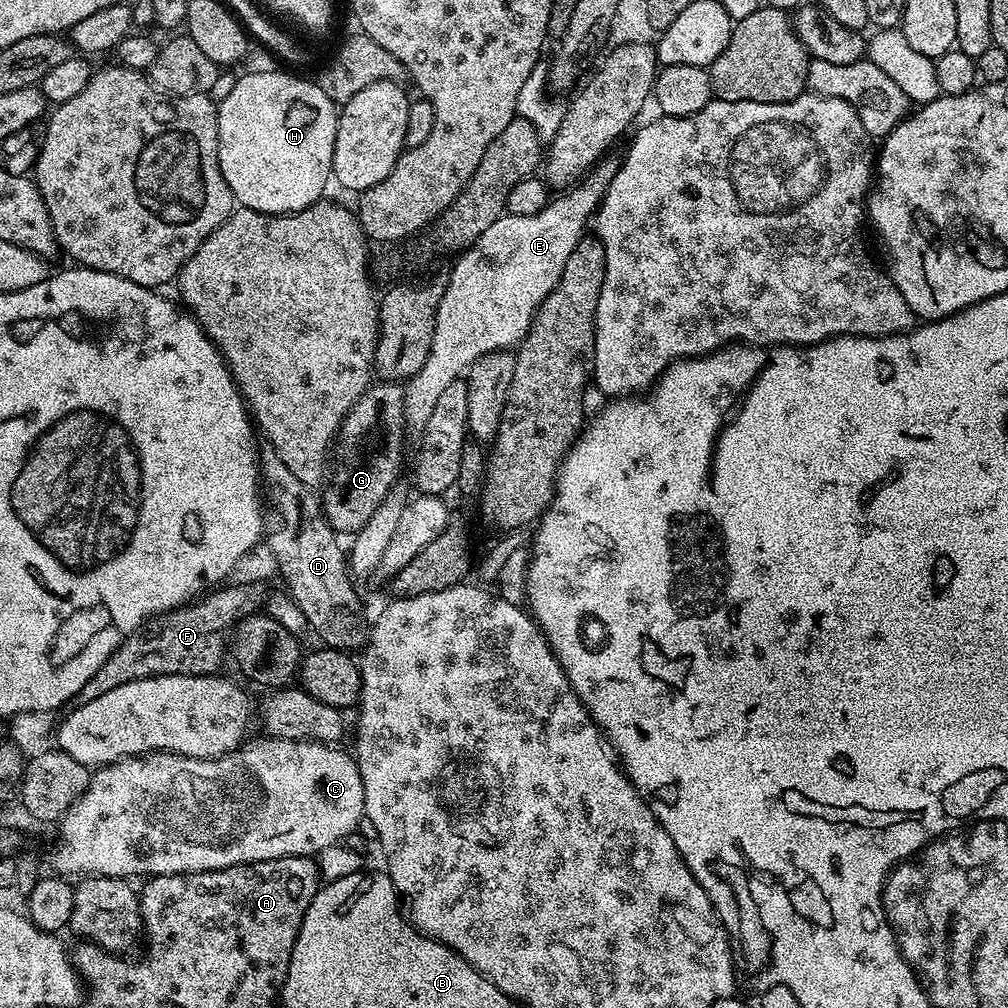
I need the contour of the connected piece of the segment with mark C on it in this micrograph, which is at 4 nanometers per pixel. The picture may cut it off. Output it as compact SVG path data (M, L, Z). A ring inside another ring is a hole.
M263 738L245 743L231 752L229 756L220 756L216 760L203 760L179 756L173 752L145 752L142 756L128 756L117 764L106 764L97 768L89 775L86 790L70 806L65 816L58 821L60 827L60 841L56 844L56 853L52 856L52 864L57 873L65 877L79 877L81 874L88 876L118 876L133 878L132 876L182 876L189 872L209 872L219 868L229 868L239 864L253 864L274 858L287 856L315 857L322 850L330 846L347 841L348 835L359 826L360 820L365 819L364 791L362 778L356 765L355 755L351 751L343 752L343 747L335 744L323 744L317 740L277 740Z

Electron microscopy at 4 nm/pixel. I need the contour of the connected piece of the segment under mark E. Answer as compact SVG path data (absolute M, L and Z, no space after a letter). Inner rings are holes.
M604 158L599 161L577 183L575 186L567 189L557 198L549 199L547 206L538 214L530 214L529 216L509 216L507 214L498 217L486 230L482 230L482 234L463 252L455 257L456 265L452 268L452 273L447 273L446 283L444 286L444 297L438 306L438 314L436 315L436 329L434 330L434 342L430 346L430 354L426 358L426 366L422 366L422 370L418 370L418 374L407 381L404 388L404 427L409 433L419 433L430 422L430 414L434 410L434 406L438 402L438 394L442 394L442 390L446 390L446 386L450 386L450 382L461 379L465 375L467 369L472 367L474 362L478 362L478 358L482 358L491 352L502 352L512 350L523 340L524 335L528 333L528 327L532 325L532 319L536 317L536 311L540 308L540 303L547 298L550 290L554 290L554 286L558 286L558 278L562 278L562 266L566 266L566 258L570 258L570 254L574 251L574 246L578 246L578 242L585 235L586 229L589 227L590 221L593 219L594 213L600 207L600 199L606 194L606 190L610 186L610 182L614 178L618 164L614 159L608 160Z

